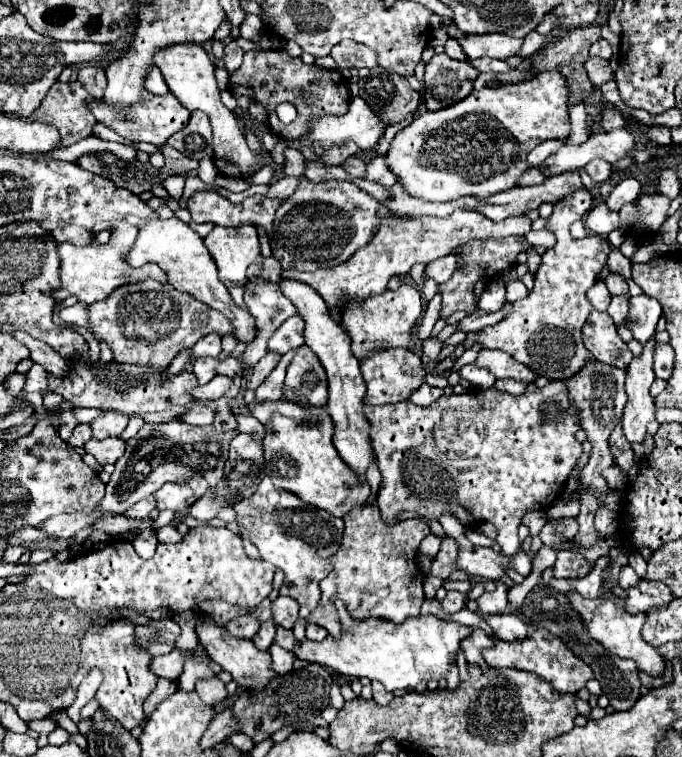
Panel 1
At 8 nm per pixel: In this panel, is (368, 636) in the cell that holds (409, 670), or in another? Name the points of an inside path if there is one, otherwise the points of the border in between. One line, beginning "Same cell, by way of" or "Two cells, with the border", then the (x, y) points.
Same cell, by way of (386, 654)

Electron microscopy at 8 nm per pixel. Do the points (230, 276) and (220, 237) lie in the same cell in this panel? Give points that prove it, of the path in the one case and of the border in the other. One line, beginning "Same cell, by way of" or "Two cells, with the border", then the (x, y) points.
Same cell, by way of (226, 257)

